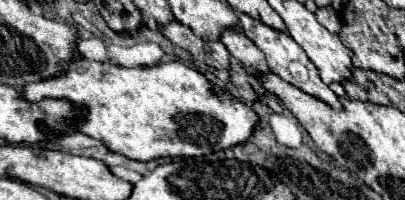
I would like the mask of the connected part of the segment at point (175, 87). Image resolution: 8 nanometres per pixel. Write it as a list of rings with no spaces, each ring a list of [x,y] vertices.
[[[74,59],[66,75],[28,83],[22,97],[36,103],[40,99],[68,99],[86,107],[88,115],[78,123],[78,131],[100,139],[114,153],[136,161],[158,157],[196,157],[240,145],[260,127],[258,115],[226,89],[216,87],[196,69],[182,61],[154,67],[128,69],[116,63]]]

